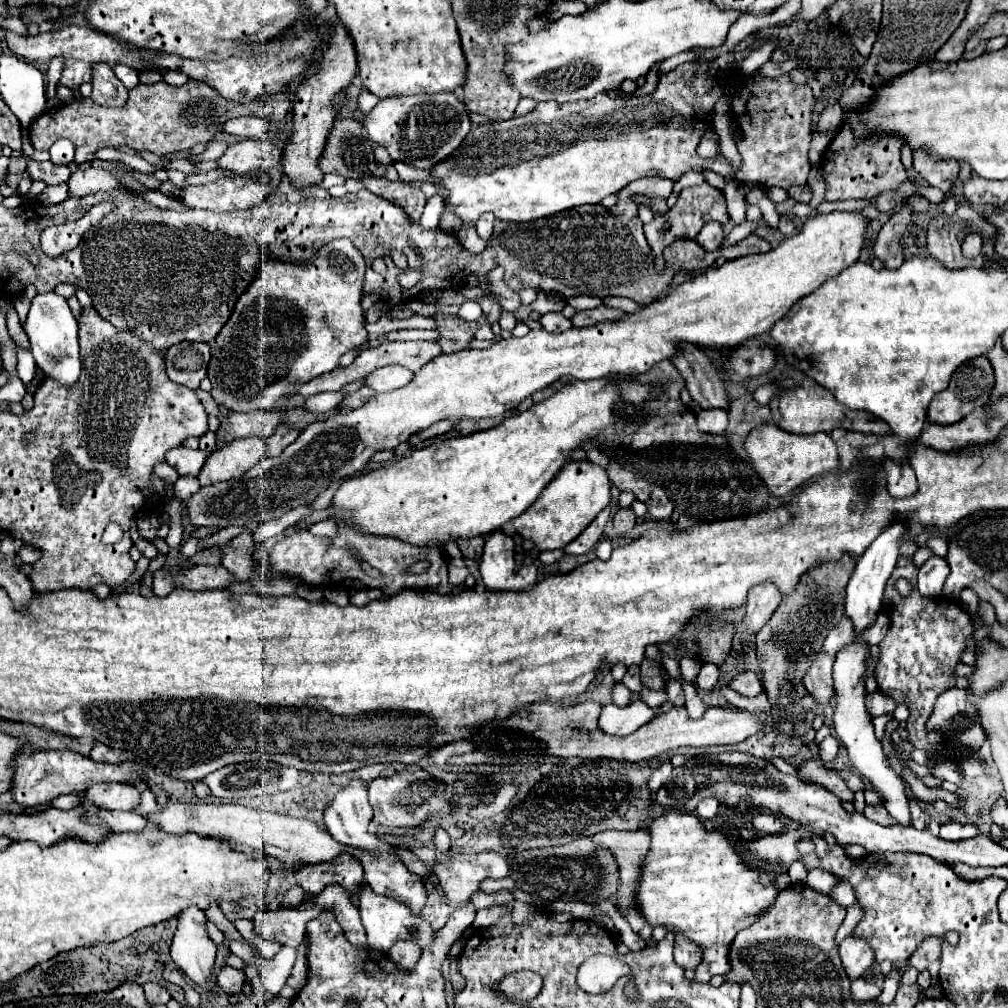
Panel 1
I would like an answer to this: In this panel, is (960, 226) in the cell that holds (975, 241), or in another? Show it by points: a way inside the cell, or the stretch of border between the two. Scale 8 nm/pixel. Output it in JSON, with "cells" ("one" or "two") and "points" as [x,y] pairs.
{"cells":"two","points":[[979,232],[972,232],[968,235],[965,235],[965,238],[961,243],[961,247],[962,254],[966,258],[975,258],[980,256]]}

